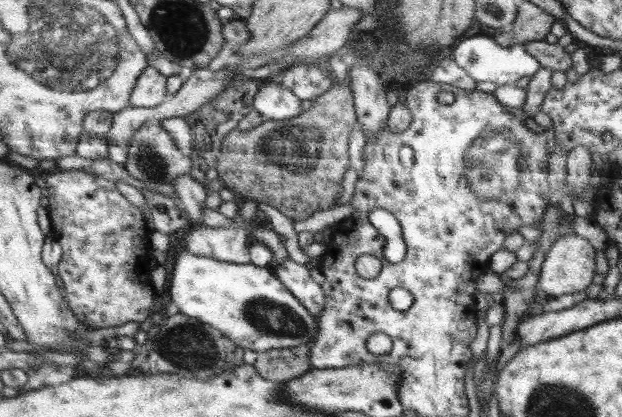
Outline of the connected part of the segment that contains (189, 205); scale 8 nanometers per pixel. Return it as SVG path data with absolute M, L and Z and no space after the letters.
M189 173L179 176L172 183L176 190L182 208L188 214L188 219L192 223L202 223L202 212L205 205L206 189L205 184L197 182Z

